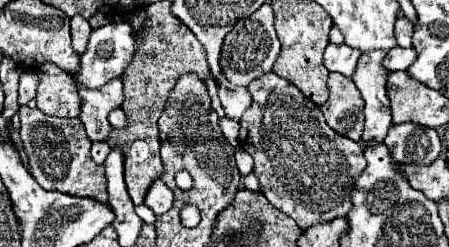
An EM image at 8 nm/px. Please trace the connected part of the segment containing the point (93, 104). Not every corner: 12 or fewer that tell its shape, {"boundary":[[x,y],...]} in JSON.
{"boundary":[[123,81],[79,89],[87,137],[107,141],[109,113],[123,107]]}

